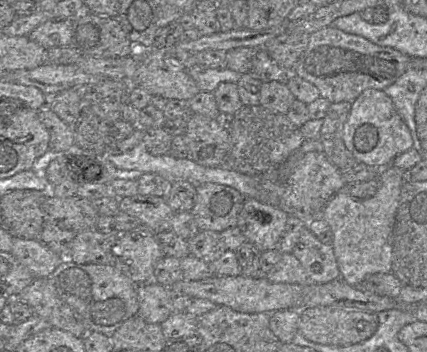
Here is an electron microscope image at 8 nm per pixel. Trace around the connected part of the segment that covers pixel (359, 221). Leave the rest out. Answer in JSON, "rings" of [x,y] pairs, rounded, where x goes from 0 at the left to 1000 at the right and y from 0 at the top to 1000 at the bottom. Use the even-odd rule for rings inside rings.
{"rings":[[[913,466],[890,483],[885,540],[871,560],[831,563],[803,537],[766,574],[752,602],[752,619],[778,656],[778,699],[796,784],[820,810],[843,813],[864,781],[918,770],[920,651],[946,489]]]}

